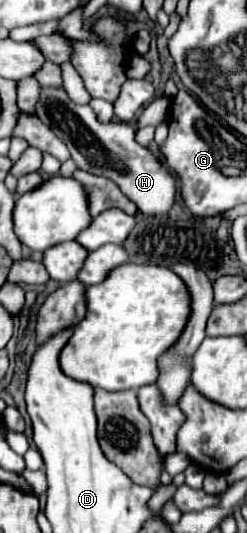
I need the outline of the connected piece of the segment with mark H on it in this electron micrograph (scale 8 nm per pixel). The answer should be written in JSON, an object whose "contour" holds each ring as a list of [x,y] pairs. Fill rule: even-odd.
{"contour":[[[40,86],[36,116],[68,146],[70,156],[80,170],[106,176],[116,182],[142,214],[154,216],[172,208],[174,196],[178,192],[176,178],[166,166],[162,166],[158,156],[134,140],[134,128],[130,124],[118,120],[100,124],[90,106],[76,104],[68,98],[64,86]]]}

